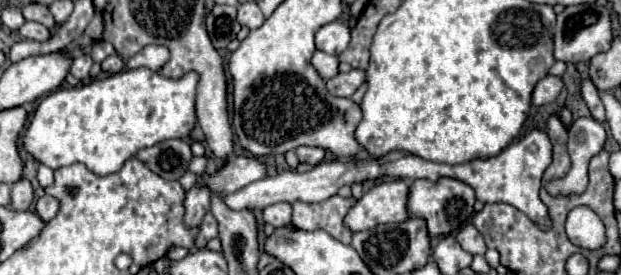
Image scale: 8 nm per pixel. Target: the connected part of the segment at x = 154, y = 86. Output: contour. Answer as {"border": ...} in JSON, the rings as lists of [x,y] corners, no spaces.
{"border":[[[148,68],[124,70],[102,80],[92,80],[74,88],[60,88],[48,94],[36,108],[34,118],[30,120],[24,132],[24,150],[32,154],[40,164],[56,170],[70,164],[84,164],[98,176],[112,174],[122,168],[122,164],[136,156],[140,148],[154,146],[168,138],[184,138],[190,134],[196,122],[194,114],[194,98],[196,98],[196,82],[198,76],[194,72],[186,74],[182,80],[166,78]]]}

